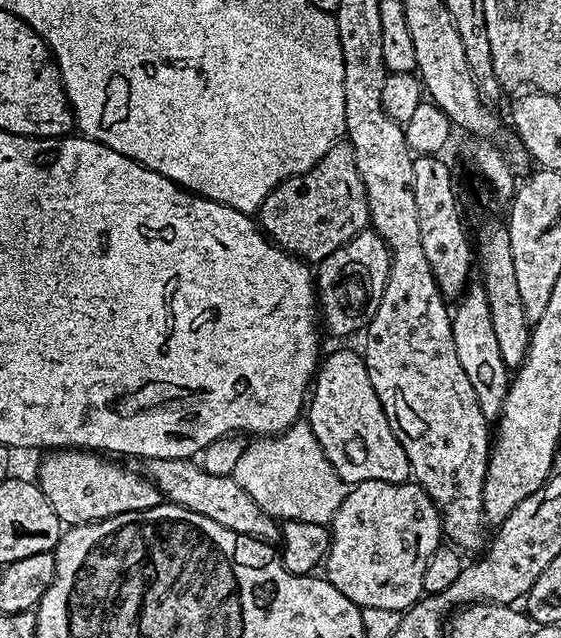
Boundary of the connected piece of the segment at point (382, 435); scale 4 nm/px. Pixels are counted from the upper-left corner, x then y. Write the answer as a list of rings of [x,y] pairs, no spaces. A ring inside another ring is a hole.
[[[340,348],[321,359],[310,388],[306,419],[310,430],[314,430],[314,438],[318,438],[318,446],[322,446],[330,466],[334,466],[345,484],[355,486],[371,480],[402,484],[412,476],[406,450],[402,450],[398,438],[394,438],[394,430],[390,430],[359,351]]]

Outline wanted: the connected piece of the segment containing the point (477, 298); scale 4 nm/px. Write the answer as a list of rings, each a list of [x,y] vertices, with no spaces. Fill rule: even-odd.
[[[472,286],[455,301],[455,304],[450,312],[454,350],[458,350],[458,362],[462,362],[466,378],[470,378],[470,386],[474,386],[474,395],[478,397],[478,406],[482,406],[482,414],[492,422],[499,417],[502,402],[508,393],[510,369],[506,362],[502,362],[502,354],[498,350],[498,337],[494,334],[494,325],[490,318],[490,302],[483,287]]]

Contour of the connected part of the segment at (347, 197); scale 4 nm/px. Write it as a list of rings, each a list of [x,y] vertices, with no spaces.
[[[337,142],[310,170],[301,176],[291,176],[266,194],[258,213],[260,231],[276,244],[283,252],[298,256],[305,262],[325,260],[338,246],[350,242],[359,232],[369,227],[368,199],[362,186],[362,178],[358,178],[358,166],[354,158],[352,145],[347,142]]]

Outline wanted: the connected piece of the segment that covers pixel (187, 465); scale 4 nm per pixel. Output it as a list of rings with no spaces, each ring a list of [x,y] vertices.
[[[154,458],[144,460],[143,475],[151,480],[161,497],[167,503],[177,504],[186,510],[194,510],[194,514],[202,514],[202,518],[211,518],[218,522],[218,526],[226,526],[226,530],[236,533],[237,537],[249,536],[252,540],[265,540],[268,544],[275,545],[280,538],[281,525],[276,517],[272,516],[232,476],[219,477],[207,473],[195,459],[190,460],[163,460]]]

